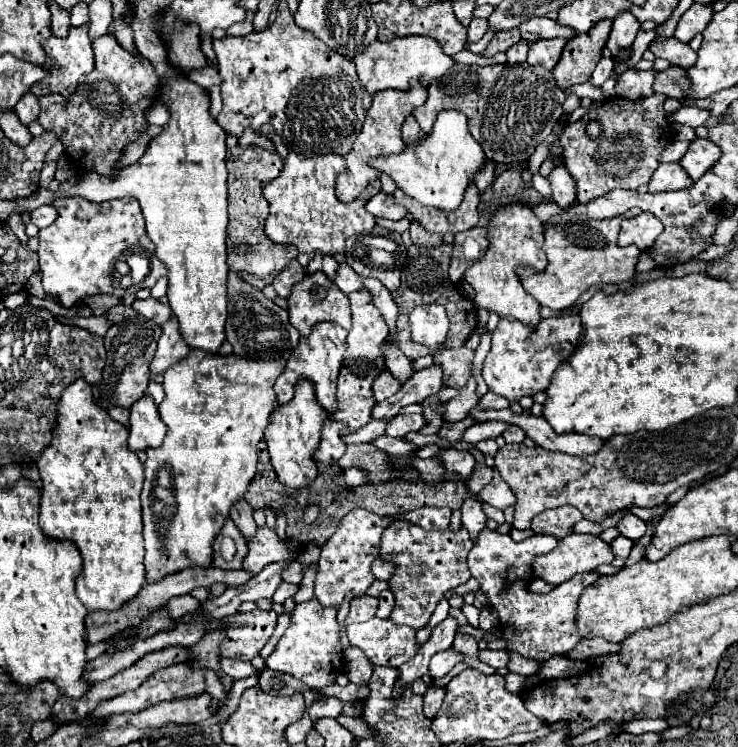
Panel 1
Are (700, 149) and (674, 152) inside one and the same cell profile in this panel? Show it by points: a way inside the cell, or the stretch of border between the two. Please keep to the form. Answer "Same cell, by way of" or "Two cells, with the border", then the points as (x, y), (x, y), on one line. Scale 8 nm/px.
Two cells, with the border (679, 162), (683, 158), (683, 155), (689, 150), (690, 142)

